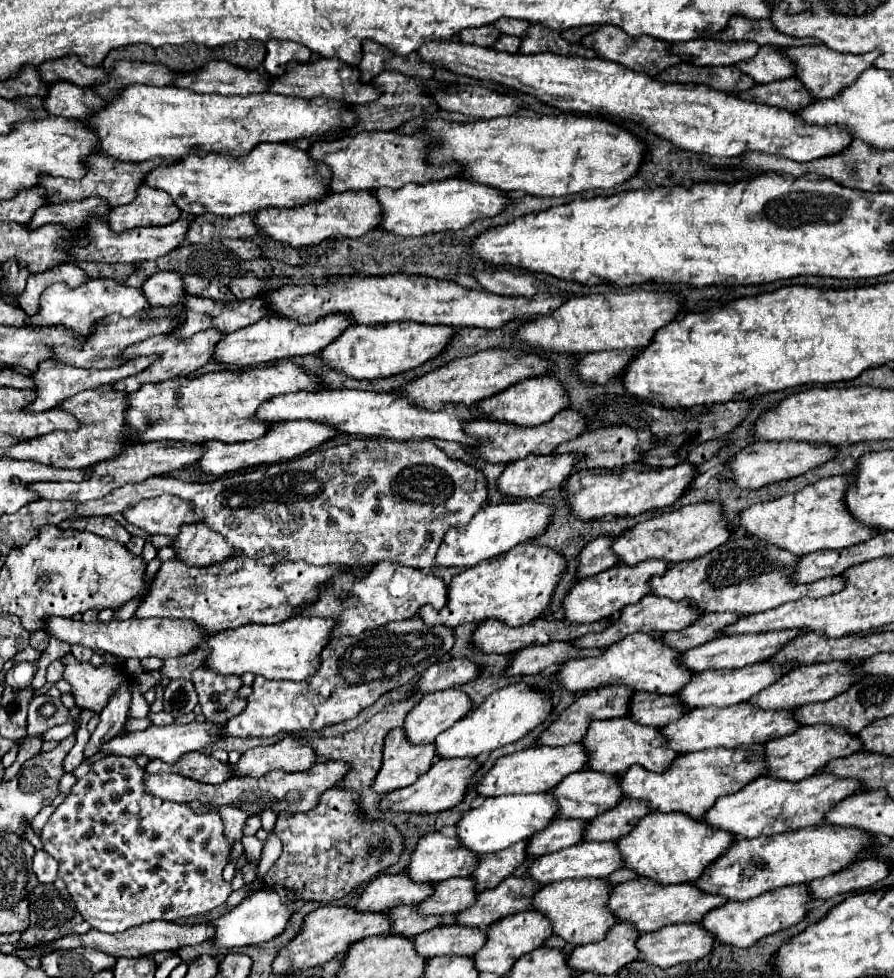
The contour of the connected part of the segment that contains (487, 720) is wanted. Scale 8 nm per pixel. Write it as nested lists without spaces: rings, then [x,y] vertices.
[[[514,684],[496,690],[490,694],[478,708],[474,708],[468,716],[458,720],[452,728],[438,734],[434,740],[436,754],[440,758],[476,758],[482,752],[492,752],[500,746],[520,740],[524,734],[534,730],[540,722],[548,718],[552,710],[550,696],[528,688],[526,684]]]

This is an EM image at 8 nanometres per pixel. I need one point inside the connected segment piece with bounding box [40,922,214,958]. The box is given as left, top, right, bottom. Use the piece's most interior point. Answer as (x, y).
(139, 941)

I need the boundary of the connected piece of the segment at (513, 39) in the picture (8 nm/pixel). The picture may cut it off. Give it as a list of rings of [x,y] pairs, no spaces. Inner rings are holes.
[[[500,36],[498,42],[494,42],[494,50],[500,50],[500,52],[518,52],[518,46],[520,46],[520,38],[518,36]]]

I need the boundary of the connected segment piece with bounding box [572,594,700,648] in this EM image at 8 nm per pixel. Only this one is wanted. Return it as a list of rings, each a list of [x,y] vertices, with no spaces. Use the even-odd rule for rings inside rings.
[[[648,594],[648,596],[642,598],[640,602],[622,608],[622,610],[620,610],[620,616],[618,616],[618,618],[612,618],[612,620],[610,620],[610,626],[606,626],[606,630],[602,630],[600,634],[586,634],[586,636],[582,636],[582,638],[576,638],[572,644],[574,644],[576,648],[606,648],[606,646],[610,646],[614,640],[622,640],[624,636],[634,634],[634,632],[644,632],[644,634],[660,636],[660,634],[664,634],[664,632],[668,632],[668,630],[684,630],[684,628],[690,626],[698,616],[700,616],[700,612],[694,610],[694,608],[690,608],[690,602],[686,602],[686,600],[674,602],[674,600],[668,600],[668,598],[660,598],[660,596]]]

